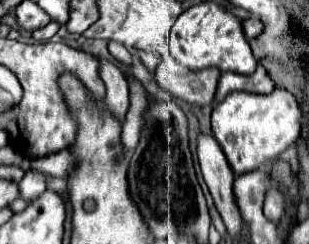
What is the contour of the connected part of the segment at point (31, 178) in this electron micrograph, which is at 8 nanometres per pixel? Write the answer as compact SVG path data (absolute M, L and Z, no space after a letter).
M28 171L24 179L18 183L22 199L36 199L46 189L46 175L40 171Z

